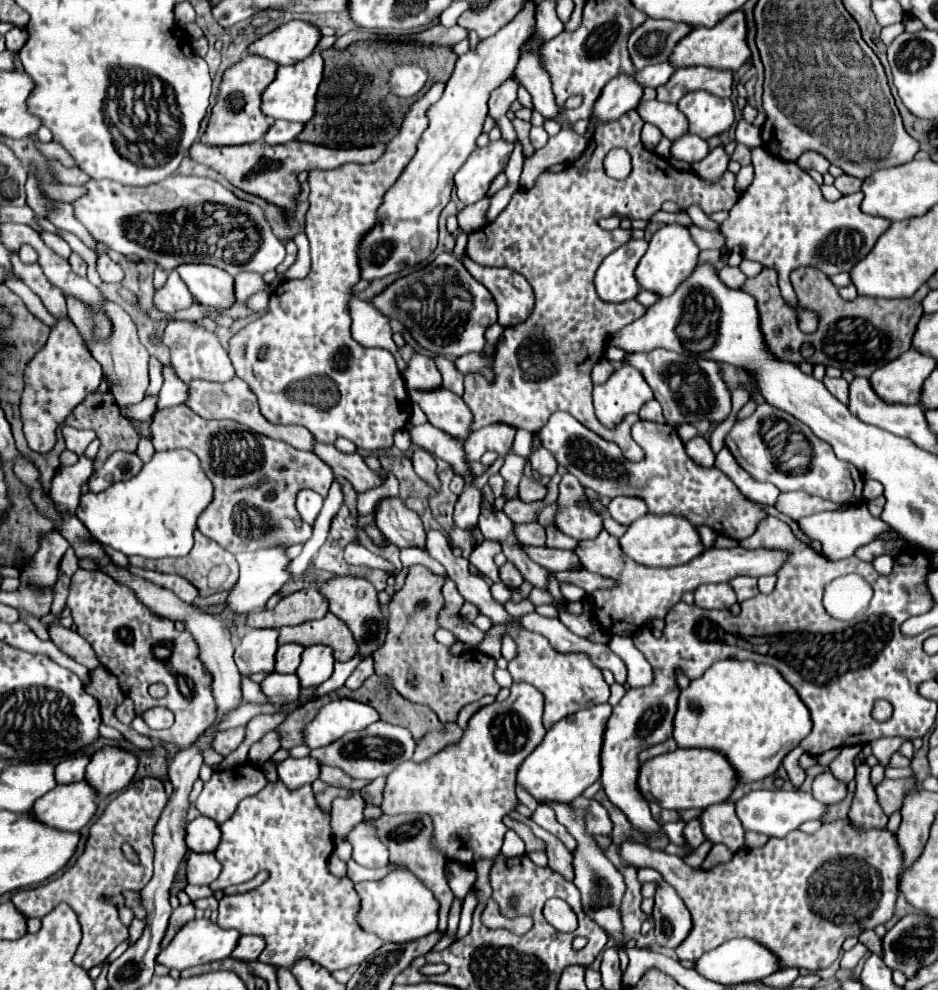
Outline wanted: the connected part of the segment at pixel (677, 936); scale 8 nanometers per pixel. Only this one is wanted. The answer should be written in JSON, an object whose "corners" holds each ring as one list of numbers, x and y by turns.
{"corners":[[638,868,640,882,658,882,656,890,656,904,654,904,654,940,664,948,676,950,690,934,692,918,676,890,664,882,664,878,654,868]]}

